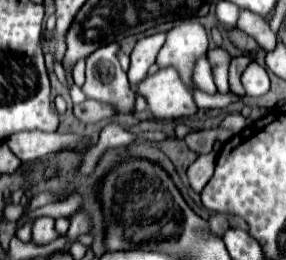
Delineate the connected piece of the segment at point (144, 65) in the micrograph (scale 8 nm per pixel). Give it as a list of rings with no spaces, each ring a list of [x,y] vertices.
[[[164,34],[144,36],[136,42],[134,50],[130,52],[130,68],[128,68],[130,84],[138,84],[146,78],[148,68],[156,60],[156,50],[160,50],[162,44],[164,44]]]

